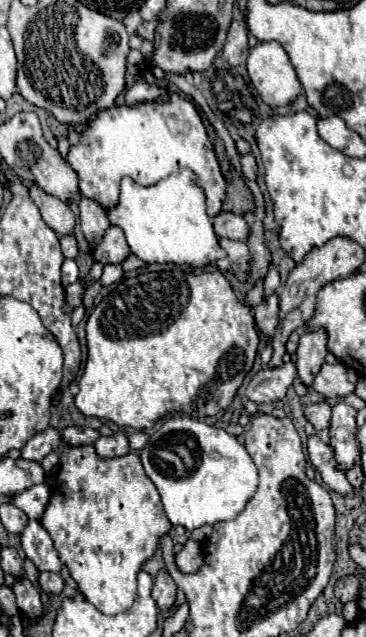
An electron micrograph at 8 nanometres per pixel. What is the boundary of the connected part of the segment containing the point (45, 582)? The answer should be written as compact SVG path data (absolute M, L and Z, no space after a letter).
M40 573L40 587L46 593L60 593L64 589L64 579L58 573Z

